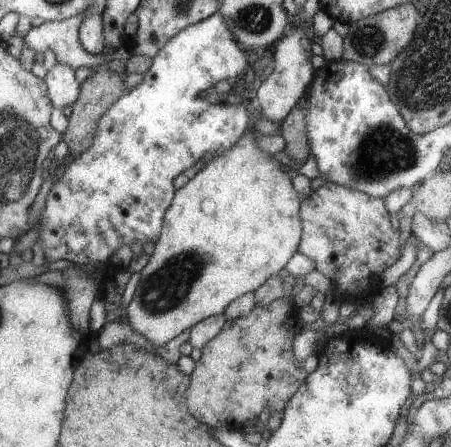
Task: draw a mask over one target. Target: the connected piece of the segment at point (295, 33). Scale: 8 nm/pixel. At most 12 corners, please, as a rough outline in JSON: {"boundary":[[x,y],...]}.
{"boundary":[[293,25],[269,54],[256,94],[262,119],[281,123],[314,76],[309,39]]}

